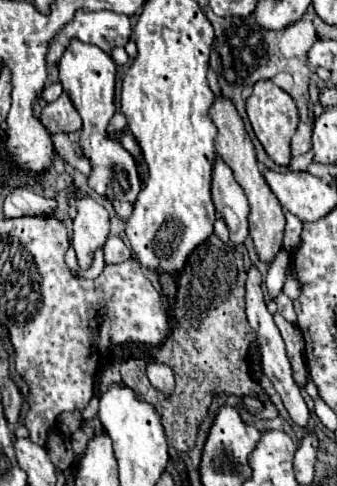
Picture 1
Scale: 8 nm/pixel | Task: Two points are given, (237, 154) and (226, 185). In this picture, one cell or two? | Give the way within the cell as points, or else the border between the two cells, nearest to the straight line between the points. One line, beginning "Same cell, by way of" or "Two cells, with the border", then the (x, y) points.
Two cells, with the border (217, 157), (231, 168), (235, 181), (241, 185), (247, 196), (250, 207), (248, 216), (250, 237)

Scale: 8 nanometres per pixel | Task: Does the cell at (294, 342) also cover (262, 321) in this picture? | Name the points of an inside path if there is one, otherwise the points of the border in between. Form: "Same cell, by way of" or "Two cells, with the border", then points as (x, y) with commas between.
Two cells, with the border (274, 316), (275, 323), (278, 325), (286, 345), (287, 357), (294, 371), (293, 377), (297, 385), (302, 389)

